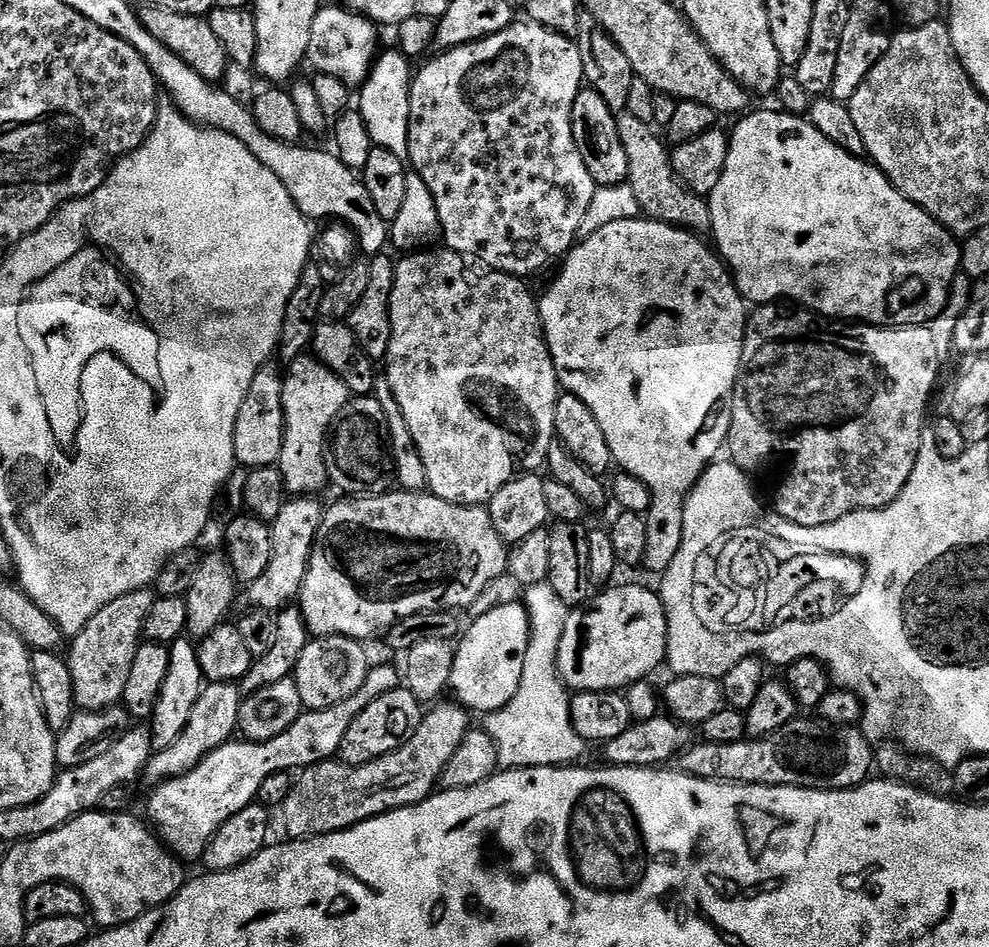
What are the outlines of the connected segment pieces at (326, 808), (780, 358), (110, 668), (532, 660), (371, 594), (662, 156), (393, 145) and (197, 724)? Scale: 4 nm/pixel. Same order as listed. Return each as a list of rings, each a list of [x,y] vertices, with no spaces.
[[[437,703],[423,713],[419,729],[402,747],[392,751],[382,758],[371,760],[366,764],[346,764],[341,760],[320,762],[303,769],[292,785],[286,802],[281,805],[280,814],[289,839],[308,839],[311,836],[325,836],[328,833],[341,832],[342,829],[352,828],[370,817],[380,816],[382,813],[392,812],[394,809],[407,808],[410,805],[424,801],[430,796],[440,781],[442,770],[446,770],[446,762],[454,758],[454,750],[462,746],[465,735],[471,729],[469,709],[459,703]]]
[[[770,303],[757,307],[756,312],[749,315],[748,325],[744,327],[742,358],[732,391],[732,421],[726,441],[726,452],[732,455],[729,456],[731,463],[753,477],[761,476],[772,483],[772,496],[776,499],[774,511],[781,520],[789,520],[791,524],[807,528],[826,526],[830,522],[838,522],[838,518],[846,518],[846,514],[885,508],[898,498],[898,494],[902,494],[906,482],[910,482],[910,474],[914,474],[914,462],[918,462],[918,454],[926,440],[924,419],[928,416],[928,399],[940,376],[940,344],[931,332],[933,329],[919,324],[905,328],[882,328],[863,322],[837,322],[811,310],[780,307],[784,306]]]
[[[148,590],[122,594],[122,598],[106,602],[84,629],[71,637],[72,649],[66,652],[66,659],[74,682],[75,702],[81,711],[100,712],[115,707],[123,699],[134,654],[138,654],[142,643],[146,614],[150,614],[156,599]]]
[[[547,582],[524,588],[522,604],[528,607],[528,649],[523,649],[518,664],[518,694],[506,706],[487,713],[482,728],[498,746],[501,769],[572,766],[583,754],[586,741],[574,730],[568,713],[570,692],[556,670],[558,646],[570,608]]]
[[[389,490],[382,496],[358,496],[355,498],[340,498],[337,504],[328,504],[322,526],[316,535],[316,541],[310,554],[310,562],[306,570],[304,584],[300,588],[298,607],[304,615],[304,621],[308,623],[309,633],[313,637],[322,636],[348,636],[351,640],[368,642],[371,636],[387,633],[389,628],[400,623],[401,620],[418,616],[426,612],[456,612],[465,608],[471,609],[476,599],[487,584],[494,582],[496,578],[507,573],[509,545],[504,543],[503,538],[494,530],[494,522],[490,522],[490,514],[484,506],[465,506],[462,504],[451,504],[442,498],[433,496],[427,490],[408,492],[403,490]]]
[[[627,114],[617,117],[619,138],[629,159],[628,183],[637,195],[641,213],[649,220],[662,221],[676,227],[686,228],[697,234],[706,234],[712,228],[712,215],[705,197],[690,191],[677,178],[673,170],[669,149],[658,138],[651,125]]]
[[[399,50],[393,52],[381,51],[377,55],[376,62],[372,66],[372,72],[368,76],[368,80],[359,89],[360,104],[358,111],[362,114],[362,118],[366,122],[366,126],[370,130],[370,138],[373,145],[378,148],[390,150],[390,154],[401,158],[407,157],[408,154],[408,123],[410,122],[410,90],[412,89],[412,78],[414,68],[411,68],[409,57],[405,56]]]
[[[207,683],[200,692],[198,702],[191,711],[185,730],[174,745],[155,752],[145,768],[145,777],[159,784],[167,779],[178,778],[190,772],[208,753],[229,742],[237,733],[242,693],[236,684]]]

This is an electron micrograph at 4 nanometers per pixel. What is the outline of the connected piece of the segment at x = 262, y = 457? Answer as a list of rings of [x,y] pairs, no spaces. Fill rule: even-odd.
[[[275,363],[263,364],[254,374],[254,382],[250,382],[250,390],[242,402],[242,410],[238,410],[238,418],[234,426],[234,454],[237,465],[245,469],[271,468],[279,465],[284,441],[284,407],[282,406],[282,390],[284,376],[275,368]]]

